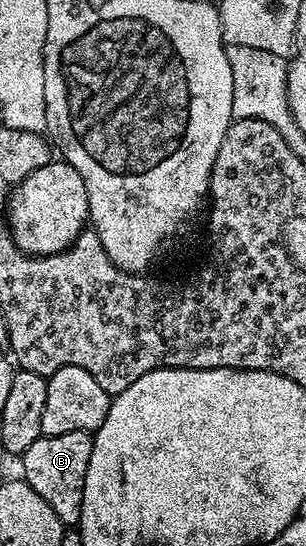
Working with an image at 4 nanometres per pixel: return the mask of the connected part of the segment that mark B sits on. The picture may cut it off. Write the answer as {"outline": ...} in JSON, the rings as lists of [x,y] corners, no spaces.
{"outline":[[[86,430],[77,432],[65,432],[61,436],[40,436],[21,456],[23,462],[22,481],[28,482],[57,512],[57,516],[63,521],[64,527],[78,527],[81,516],[81,500],[85,488],[85,472],[89,468],[89,456],[91,455],[92,435]]]}

